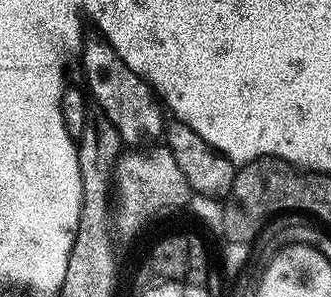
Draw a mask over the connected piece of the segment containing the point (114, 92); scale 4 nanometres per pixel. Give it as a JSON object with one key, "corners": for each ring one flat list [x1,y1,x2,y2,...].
{"corners":[[104,40,97,41,87,41,80,55,82,74,86,77,85,89,93,105,98,105,97,109,110,121,112,128,116,128,127,147,146,148,157,143,154,141,161,139,164,134,164,107,158,95,144,79,132,72,132,68,128,68,128,64,124,64,124,60,120,60,109,44]]}

